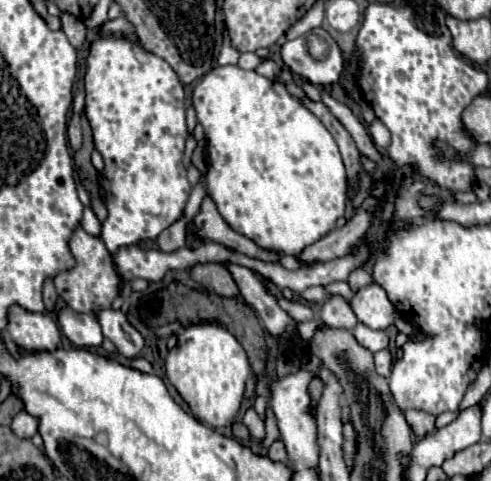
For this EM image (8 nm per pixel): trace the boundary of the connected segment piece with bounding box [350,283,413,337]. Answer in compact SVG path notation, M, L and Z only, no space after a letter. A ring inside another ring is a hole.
M370 283L368 287L356 291L350 303L358 321L368 325L370 329L386 329L390 325L395 325L407 337L413 334L410 322L406 323L405 319L397 315L386 291L378 283ZM398 323L401 323L401 326Z

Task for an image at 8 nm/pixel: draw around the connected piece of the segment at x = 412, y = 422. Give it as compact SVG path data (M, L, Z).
M414 409L404 411L404 415L406 415L406 421L408 421L412 433L418 439L424 437L424 435L428 435L428 433L434 433L434 429L436 429L434 427L434 415L424 413L424 411L414 411Z

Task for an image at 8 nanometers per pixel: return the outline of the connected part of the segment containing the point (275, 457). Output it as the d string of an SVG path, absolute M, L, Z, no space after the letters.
M274 441L268 449L268 457L272 461L288 461L288 453L286 453L286 447L282 441Z

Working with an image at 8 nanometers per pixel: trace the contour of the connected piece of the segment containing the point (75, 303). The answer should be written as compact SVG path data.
M80 225L74 229L70 237L70 249L76 257L76 267L72 271L64 271L54 277L54 285L58 295L66 301L68 307L72 307L78 313L92 313L94 309L108 309L112 307L112 301L120 293L120 277L116 277L116 269L112 265L112 255L108 253L104 241L100 237L94 237L86 233Z

